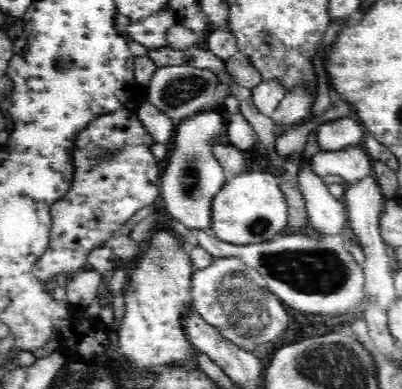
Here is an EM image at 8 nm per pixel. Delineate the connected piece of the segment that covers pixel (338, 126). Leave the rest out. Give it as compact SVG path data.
M350 115L320 125L317 145L320 152L342 150L349 145L362 145L366 135L363 126Z

